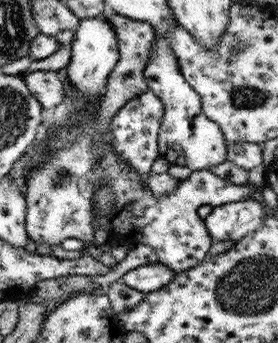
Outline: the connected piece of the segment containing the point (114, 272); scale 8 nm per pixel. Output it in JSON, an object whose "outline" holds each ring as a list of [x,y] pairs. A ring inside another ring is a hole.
{"outline":[[[139,243],[135,247],[129,248],[125,258],[119,263],[116,263],[110,272],[104,275],[91,276],[91,285],[101,287],[103,291],[109,283],[119,281],[127,271],[132,271],[135,267],[143,265],[152,265],[153,263],[158,262],[151,247]]]}

